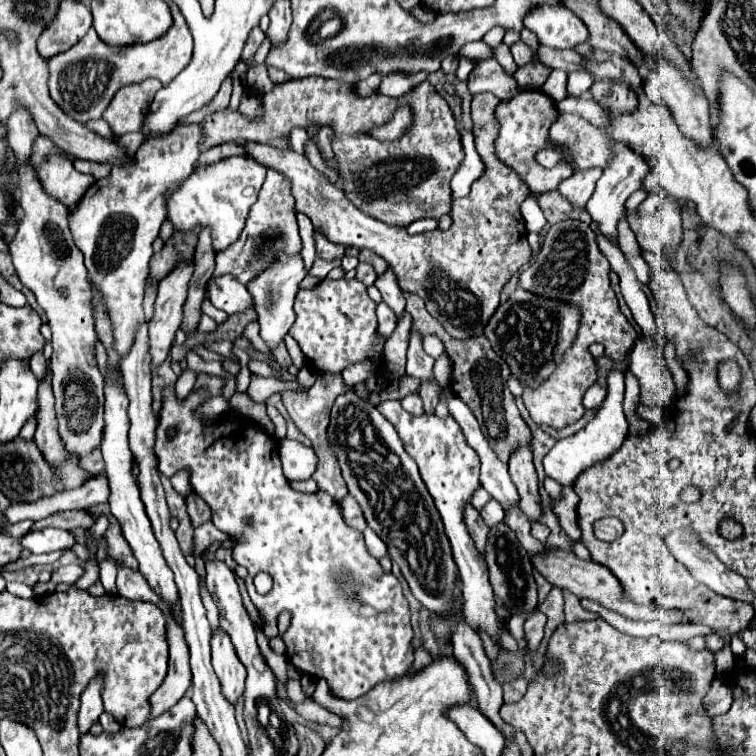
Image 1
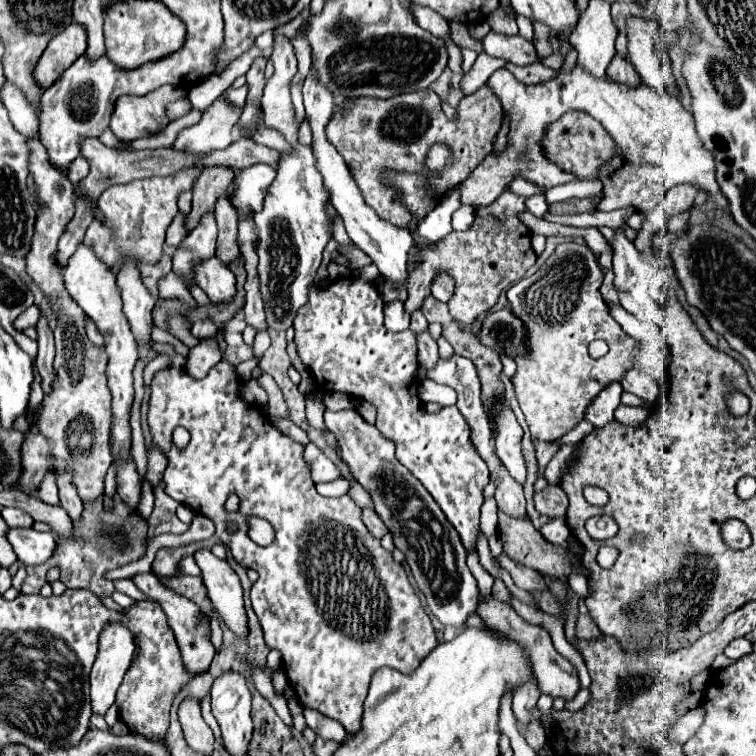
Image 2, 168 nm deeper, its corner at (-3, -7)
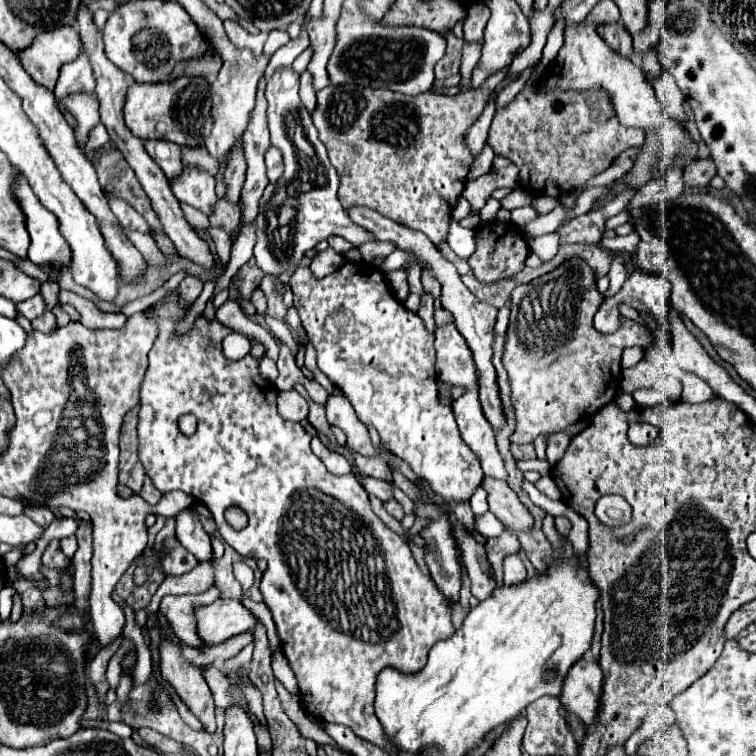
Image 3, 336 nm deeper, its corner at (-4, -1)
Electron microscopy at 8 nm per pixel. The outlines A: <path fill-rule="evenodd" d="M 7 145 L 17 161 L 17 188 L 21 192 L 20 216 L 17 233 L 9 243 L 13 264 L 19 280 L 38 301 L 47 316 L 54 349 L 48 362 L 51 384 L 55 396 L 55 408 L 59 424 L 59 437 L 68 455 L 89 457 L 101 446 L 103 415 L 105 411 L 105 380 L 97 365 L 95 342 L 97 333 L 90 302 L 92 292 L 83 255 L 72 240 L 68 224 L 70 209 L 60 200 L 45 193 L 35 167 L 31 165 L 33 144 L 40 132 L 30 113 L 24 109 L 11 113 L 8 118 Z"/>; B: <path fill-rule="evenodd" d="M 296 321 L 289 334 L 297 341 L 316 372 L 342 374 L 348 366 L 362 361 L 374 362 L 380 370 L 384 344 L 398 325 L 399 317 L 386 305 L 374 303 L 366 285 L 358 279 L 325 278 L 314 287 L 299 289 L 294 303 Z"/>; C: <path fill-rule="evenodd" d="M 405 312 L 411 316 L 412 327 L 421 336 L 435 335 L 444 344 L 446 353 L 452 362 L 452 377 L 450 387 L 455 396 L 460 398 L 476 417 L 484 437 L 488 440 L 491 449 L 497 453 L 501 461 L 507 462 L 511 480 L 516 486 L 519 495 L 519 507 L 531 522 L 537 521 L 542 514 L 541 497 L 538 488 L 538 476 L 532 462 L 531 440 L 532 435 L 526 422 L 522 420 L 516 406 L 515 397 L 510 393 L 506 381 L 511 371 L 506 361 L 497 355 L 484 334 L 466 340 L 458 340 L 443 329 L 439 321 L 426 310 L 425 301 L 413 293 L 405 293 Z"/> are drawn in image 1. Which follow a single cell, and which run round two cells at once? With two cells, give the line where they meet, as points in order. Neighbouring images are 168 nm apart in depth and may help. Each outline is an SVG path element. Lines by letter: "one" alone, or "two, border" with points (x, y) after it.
A: one
B: two, border (377, 304), (374, 309), (377, 320), (377, 332), (386, 338)
C: two, border (530, 446), (522, 444), (517, 447), (509, 455), (508, 461)

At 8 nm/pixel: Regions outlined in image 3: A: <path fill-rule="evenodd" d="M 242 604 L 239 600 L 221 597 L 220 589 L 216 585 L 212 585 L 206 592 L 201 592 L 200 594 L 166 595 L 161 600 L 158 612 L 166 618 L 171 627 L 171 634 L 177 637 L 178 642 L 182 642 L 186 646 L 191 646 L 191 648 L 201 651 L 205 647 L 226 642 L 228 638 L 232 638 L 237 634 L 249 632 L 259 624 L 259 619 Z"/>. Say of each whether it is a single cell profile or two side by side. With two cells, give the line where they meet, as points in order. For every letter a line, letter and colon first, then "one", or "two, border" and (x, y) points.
A: two, border (220, 597), (218, 596), (209, 603), (200, 606), (194, 612), (196, 631), (205, 646)

